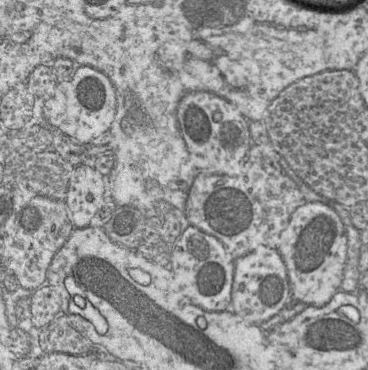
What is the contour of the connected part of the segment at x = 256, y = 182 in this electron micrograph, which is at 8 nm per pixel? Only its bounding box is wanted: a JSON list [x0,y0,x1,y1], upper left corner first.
[185,121,347,306]

